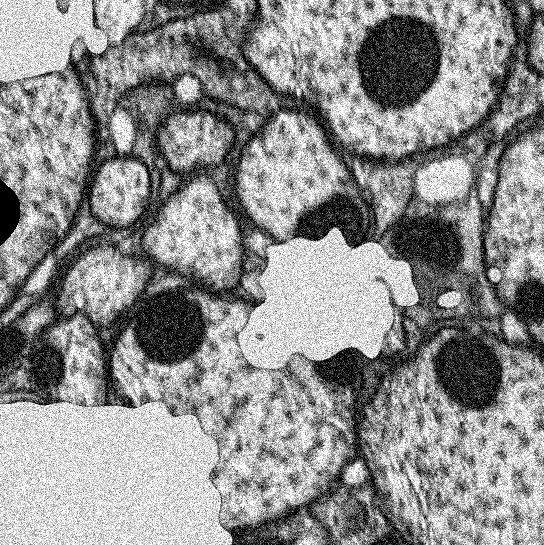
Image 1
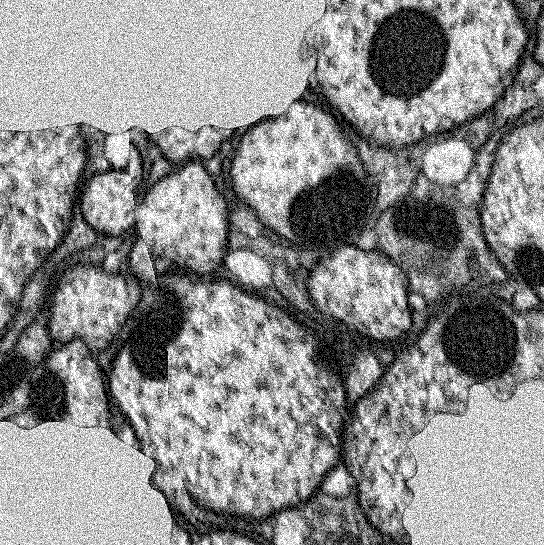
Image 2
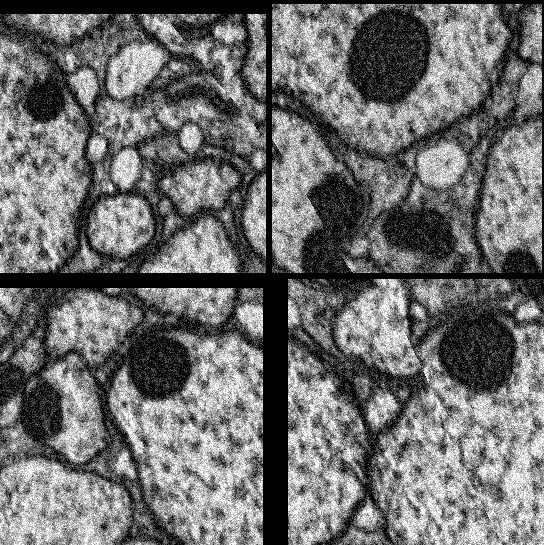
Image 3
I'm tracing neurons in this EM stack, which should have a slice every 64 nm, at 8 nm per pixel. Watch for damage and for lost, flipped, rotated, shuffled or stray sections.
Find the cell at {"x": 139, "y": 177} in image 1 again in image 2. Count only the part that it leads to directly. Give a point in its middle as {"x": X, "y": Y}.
{"x": 112, "y": 201}

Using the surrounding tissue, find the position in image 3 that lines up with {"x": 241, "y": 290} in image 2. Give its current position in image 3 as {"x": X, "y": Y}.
{"x": 248, "y": 341}

